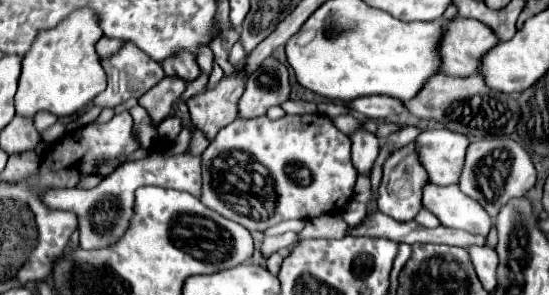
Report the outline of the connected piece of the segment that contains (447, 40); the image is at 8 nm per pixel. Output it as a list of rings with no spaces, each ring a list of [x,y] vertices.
[[[455,16],[445,24],[439,44],[441,72],[449,76],[471,76],[477,72],[479,58],[497,44],[497,36],[479,20]]]

